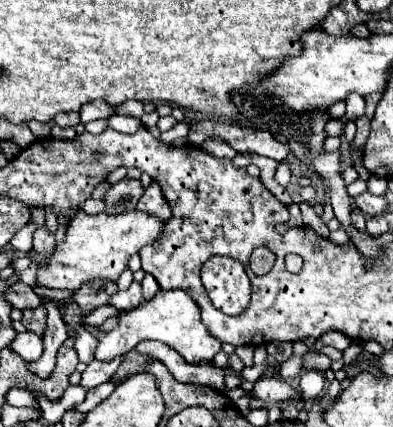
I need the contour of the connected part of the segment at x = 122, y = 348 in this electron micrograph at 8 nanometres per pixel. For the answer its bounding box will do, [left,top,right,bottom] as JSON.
[85,290,221,364]

